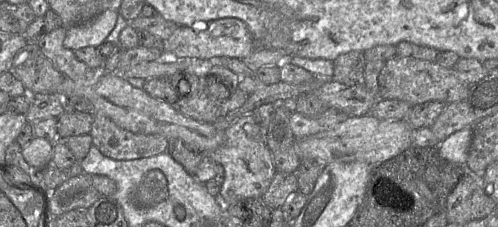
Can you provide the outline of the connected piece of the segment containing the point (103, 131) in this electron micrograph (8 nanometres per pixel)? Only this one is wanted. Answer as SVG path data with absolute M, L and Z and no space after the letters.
M93 113L89 133L92 145L113 160L134 160L162 154L168 149L168 140L160 135L144 135L127 131L103 113Z

